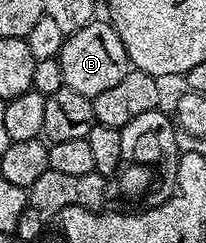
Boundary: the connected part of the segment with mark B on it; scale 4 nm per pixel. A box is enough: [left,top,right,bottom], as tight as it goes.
[56,18,132,98]

